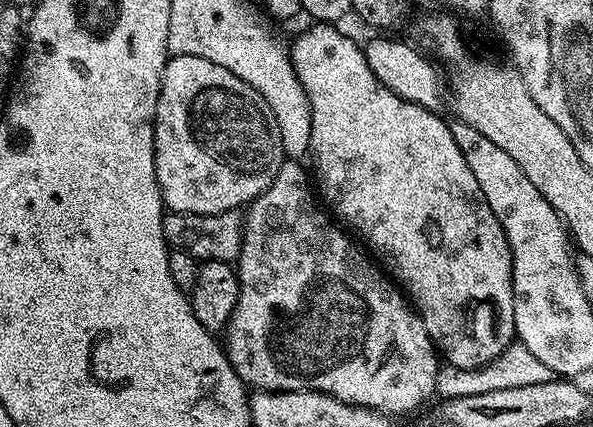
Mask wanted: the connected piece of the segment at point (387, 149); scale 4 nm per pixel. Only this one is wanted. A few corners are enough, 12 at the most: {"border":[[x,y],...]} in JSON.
{"border":[[316,22],[289,47],[322,202],[450,366],[516,338],[456,132]]}

